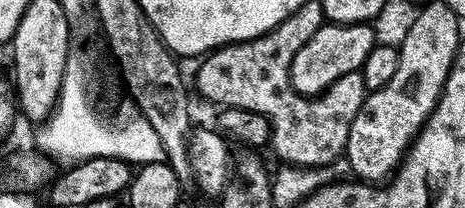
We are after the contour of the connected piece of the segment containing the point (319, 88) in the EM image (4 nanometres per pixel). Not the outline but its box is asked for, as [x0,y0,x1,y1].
[290,22,377,97]

